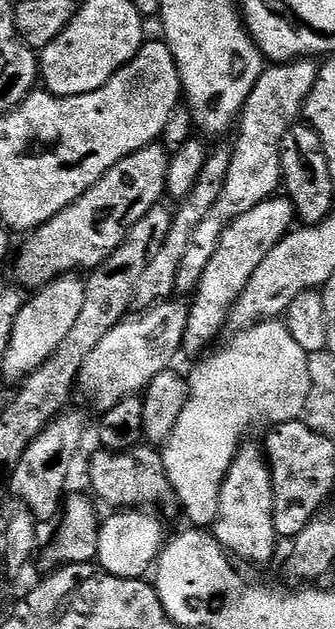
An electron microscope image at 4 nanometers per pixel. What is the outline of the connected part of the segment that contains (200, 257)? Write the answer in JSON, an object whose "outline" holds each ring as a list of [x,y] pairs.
{"outline":[[[313,58],[267,66],[256,81],[252,93],[248,93],[248,101],[242,106],[236,124],[238,140],[232,143],[228,181],[224,181],[224,190],[216,200],[216,206],[209,211],[208,217],[204,217],[188,241],[186,255],[176,273],[176,292],[197,291],[198,283],[204,277],[204,269],[208,269],[208,261],[212,261],[216,249],[220,249],[220,237],[224,237],[224,229],[228,229],[236,217],[248,213],[248,209],[256,209],[256,205],[265,199],[275,198],[279,194],[283,186],[281,143],[290,127],[299,122],[306,99],[312,93],[312,85],[316,85],[318,80],[318,69],[319,64]]]}

